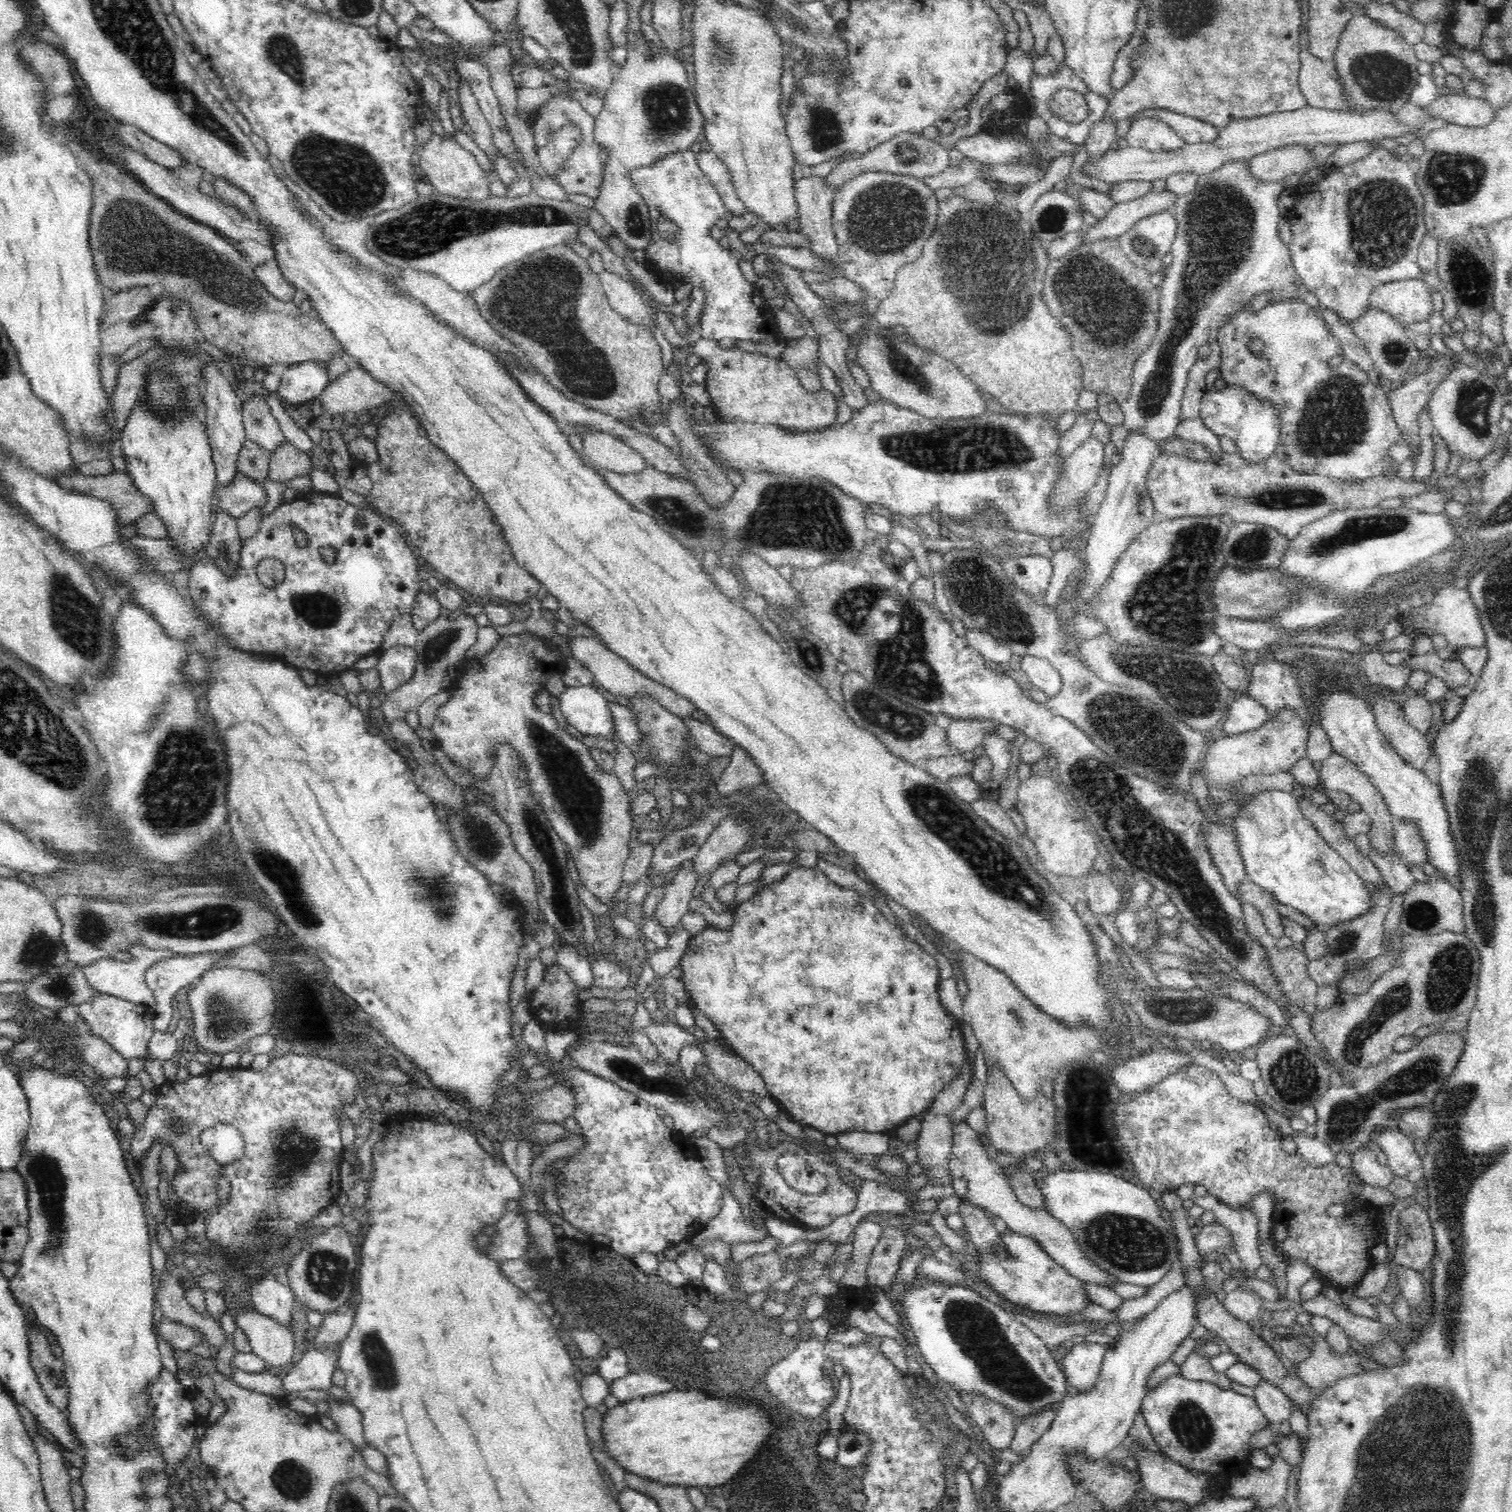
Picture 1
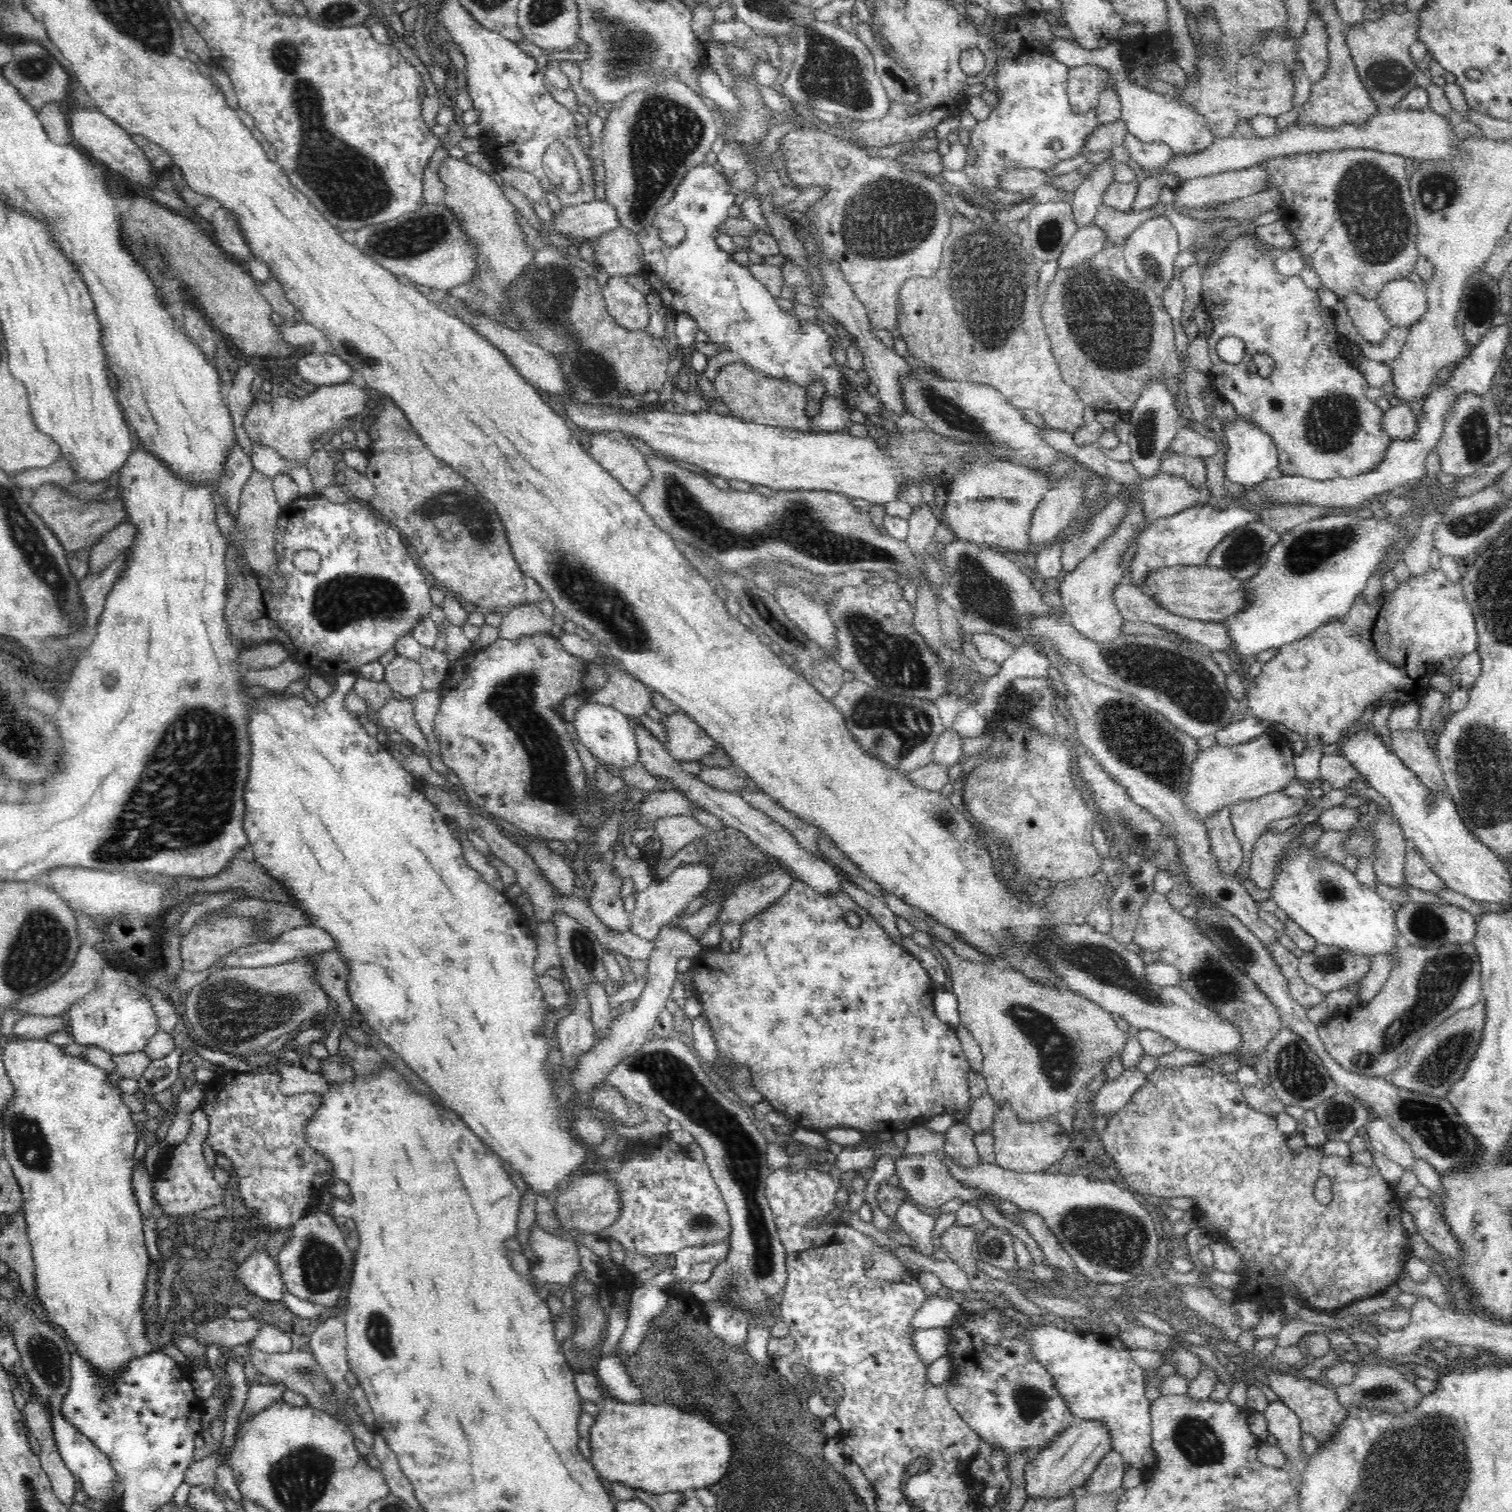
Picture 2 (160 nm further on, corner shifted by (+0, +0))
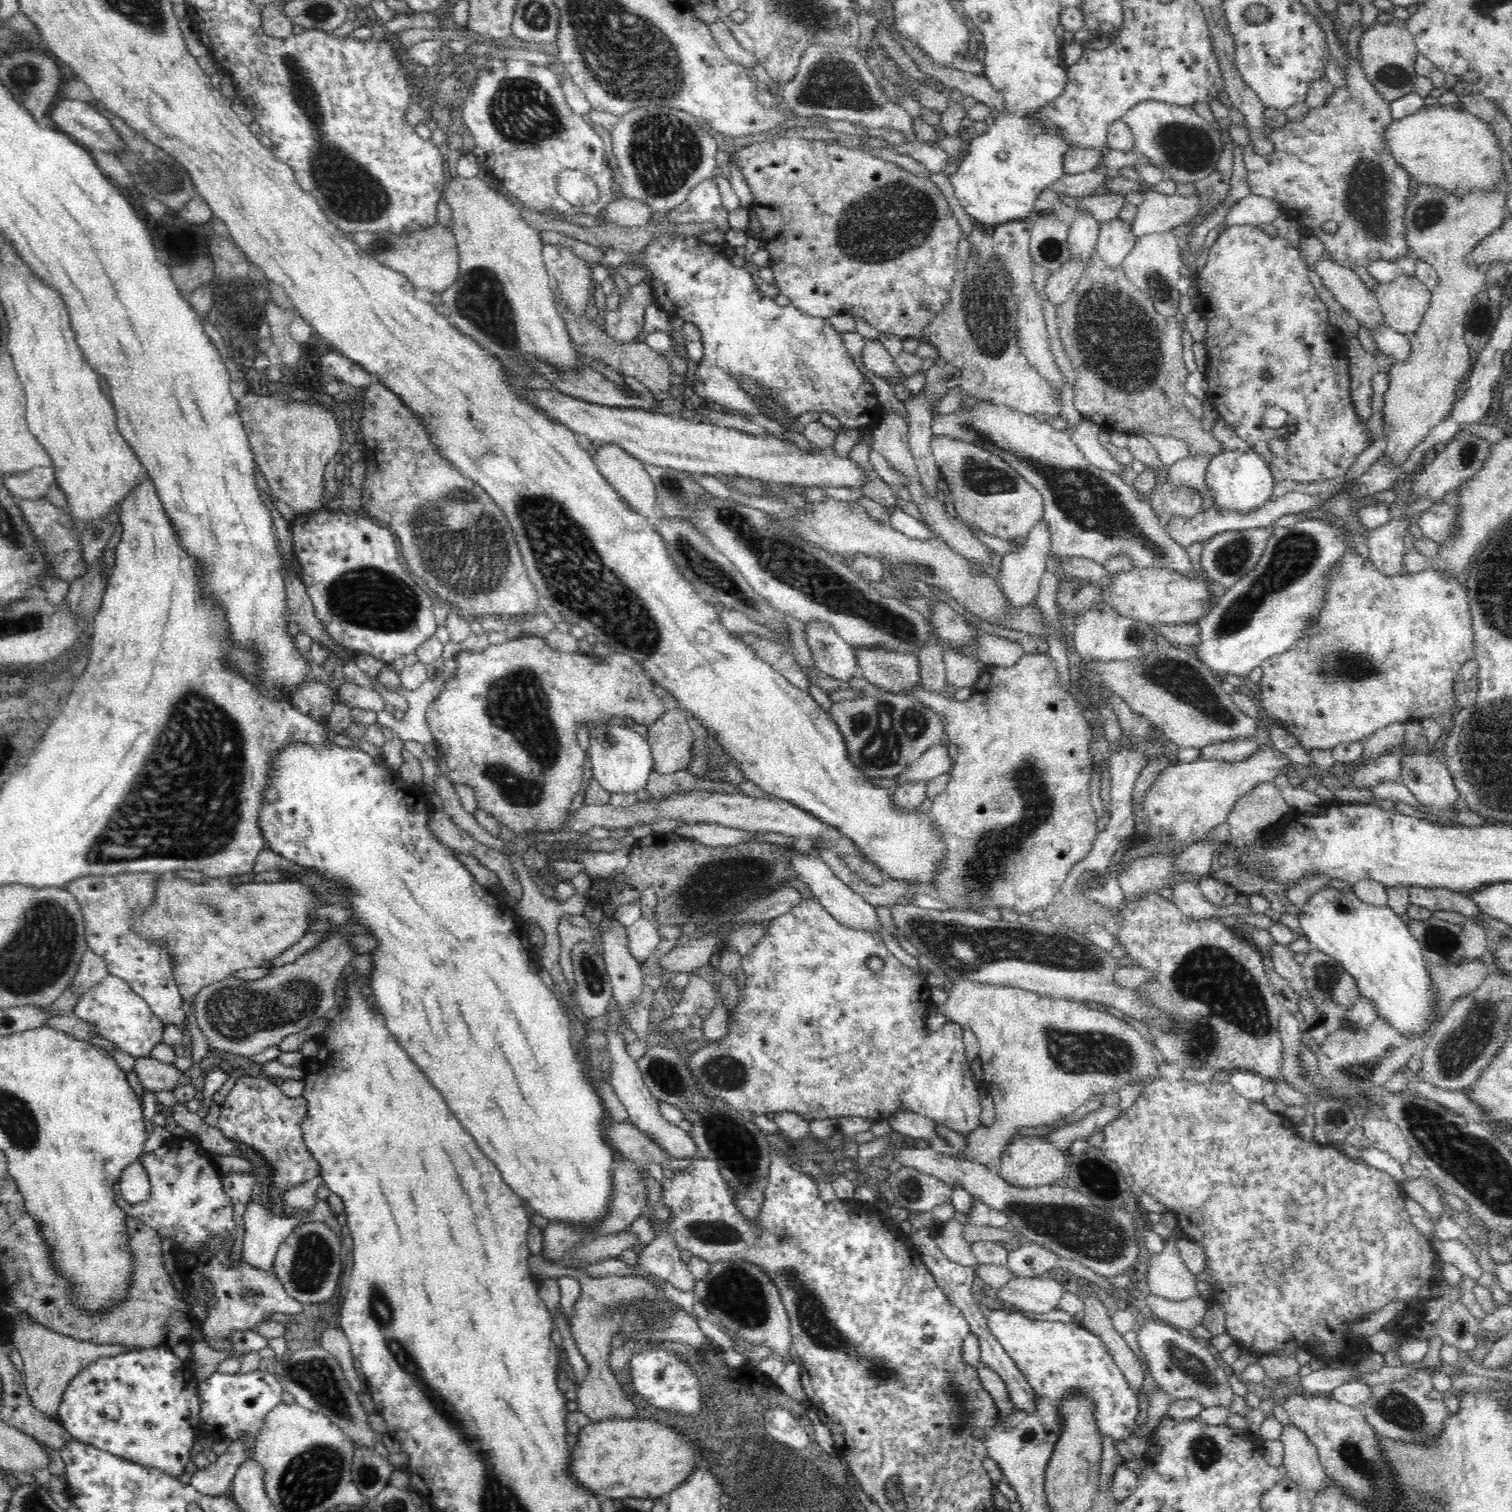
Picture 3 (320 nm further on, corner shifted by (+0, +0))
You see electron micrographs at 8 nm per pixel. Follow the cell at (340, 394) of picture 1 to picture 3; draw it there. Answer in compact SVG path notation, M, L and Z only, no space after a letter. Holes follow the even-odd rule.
M247 392L237 402L237 407L244 430L250 439L250 447L254 451L257 468L266 478L273 494L288 504L296 515L308 514L309 511L323 508L324 495L322 494L325 487L322 478L324 478L326 464L332 458L339 458L341 449L345 445L336 417L326 407L312 401L285 402L272 395L257 395L252 392Z

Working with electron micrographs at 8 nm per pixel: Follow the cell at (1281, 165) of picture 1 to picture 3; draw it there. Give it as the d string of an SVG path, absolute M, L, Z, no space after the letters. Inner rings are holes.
M1150 190L1141 194L1144 202L1137 206L1137 215L1131 222L1136 239L1190 222L1202 209L1198 193L1188 197L1176 193L1167 196Z

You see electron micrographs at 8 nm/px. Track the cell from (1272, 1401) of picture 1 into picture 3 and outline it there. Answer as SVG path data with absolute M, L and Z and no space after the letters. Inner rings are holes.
M1291 1422L1280 1436L1284 1443L1283 1467L1309 1495L1328 1489L1329 1478L1318 1458L1316 1445Z

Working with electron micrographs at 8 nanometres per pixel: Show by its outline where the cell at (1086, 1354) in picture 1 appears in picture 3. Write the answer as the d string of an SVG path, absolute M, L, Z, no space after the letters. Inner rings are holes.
M1002 1310L987 1312L988 1329L1000 1341L1004 1350L1014 1359L1020 1372L1024 1374L1035 1393L1047 1397L1057 1403L1072 1393L1084 1393L1096 1403L1096 1423L1100 1436L1112 1437L1114 1440L1124 1440L1132 1437L1132 1431L1138 1428L1138 1397L1131 1392L1128 1381L1115 1363L1113 1356L1107 1351L1104 1343L1079 1323L1036 1320L1024 1317L1022 1312L1010 1313Z

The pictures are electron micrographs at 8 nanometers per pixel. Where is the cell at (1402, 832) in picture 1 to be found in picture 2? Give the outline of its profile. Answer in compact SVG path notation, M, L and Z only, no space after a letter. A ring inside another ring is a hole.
M1409 844L1406 852L1406 862L1404 868L1405 884L1424 892L1438 894L1442 888L1446 888L1446 883L1438 877L1436 871L1430 866L1430 862L1422 854Z

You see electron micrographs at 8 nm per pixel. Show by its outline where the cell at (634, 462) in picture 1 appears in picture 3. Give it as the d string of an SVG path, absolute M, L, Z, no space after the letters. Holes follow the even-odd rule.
M600 444L593 456L596 468L619 497L634 511L649 520L657 516L656 487L643 462L622 450L617 444Z

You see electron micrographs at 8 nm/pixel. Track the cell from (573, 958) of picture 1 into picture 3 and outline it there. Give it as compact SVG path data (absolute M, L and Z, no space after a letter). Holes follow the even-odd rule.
M612 1018L609 1026L604 1030L606 1037L608 1054L611 1060L611 1086L616 1092L617 1097L624 1103L626 1110L628 1111L628 1120L634 1123L640 1130L651 1134L651 1138L656 1140L656 1143L667 1151L668 1155L671 1155L676 1159L698 1159L701 1158L698 1154L697 1145L694 1139L690 1137L689 1133L684 1131L678 1125L670 1124L666 1121L666 1118L662 1117L660 1110L658 1109L658 1102L650 1095L649 1087L644 1083L642 1074L638 1069L638 1063L634 1058L631 1058L626 1052L626 1041L624 1036L617 1032L616 1018Z

